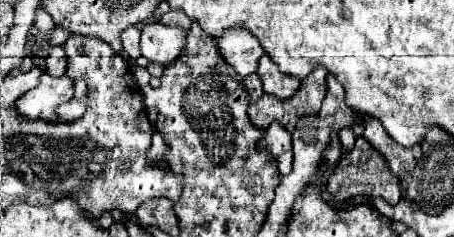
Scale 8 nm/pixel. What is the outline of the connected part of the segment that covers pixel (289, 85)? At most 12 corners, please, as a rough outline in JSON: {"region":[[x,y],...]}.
{"region":[[266,55],[258,63],[264,91],[290,99],[301,84],[284,75]]}

